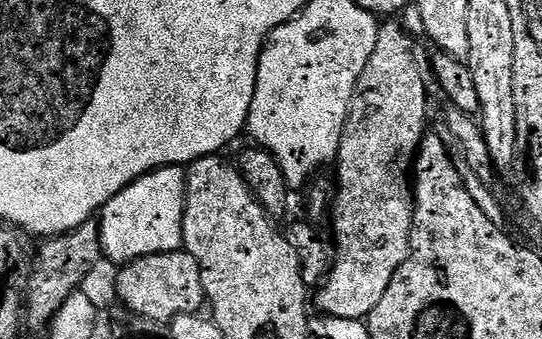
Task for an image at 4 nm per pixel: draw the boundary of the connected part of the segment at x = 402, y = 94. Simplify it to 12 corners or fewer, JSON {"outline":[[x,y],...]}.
{"outline":[[394,18],[336,161],[323,317],[365,321],[410,253],[426,82]]}

